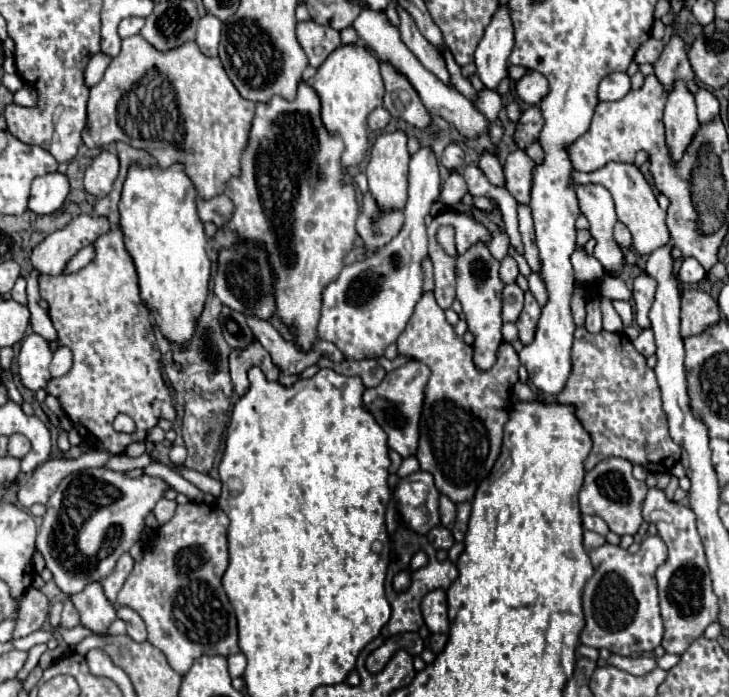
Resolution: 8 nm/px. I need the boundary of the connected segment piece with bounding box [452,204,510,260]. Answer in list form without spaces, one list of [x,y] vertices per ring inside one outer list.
[[[454,204],[452,210],[454,210],[454,212],[460,212],[460,214],[464,214],[464,216],[468,216],[468,218],[472,218],[474,222],[482,224],[482,226],[488,230],[488,234],[490,234],[490,244],[488,244],[488,248],[490,248],[490,252],[492,252],[494,258],[502,260],[502,258],[508,254],[510,238],[508,238],[508,236],[504,234],[504,230],[500,230],[488,216],[484,216],[480,210],[476,210],[476,208],[472,208],[472,206],[464,206],[464,204]]]

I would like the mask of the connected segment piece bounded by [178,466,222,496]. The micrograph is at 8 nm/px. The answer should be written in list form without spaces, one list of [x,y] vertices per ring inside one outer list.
[[[178,466],[178,472],[180,472],[186,480],[190,480],[194,486],[198,486],[200,490],[204,490],[204,492],[208,492],[208,494],[214,494],[214,496],[218,496],[218,494],[220,494],[222,484],[220,484],[220,480],[218,480],[218,478],[212,478],[210,474],[194,472],[194,470],[186,468],[186,466]]]

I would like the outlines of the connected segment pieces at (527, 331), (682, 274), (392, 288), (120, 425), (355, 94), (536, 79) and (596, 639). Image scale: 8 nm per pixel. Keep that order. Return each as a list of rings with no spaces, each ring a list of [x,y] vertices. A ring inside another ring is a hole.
[[[526,292],[524,310],[516,322],[518,332],[520,332],[520,342],[524,346],[532,344],[534,334],[536,334],[536,324],[538,324],[538,302],[534,302],[534,296],[530,292]]]
[[[684,258],[684,260],[682,260],[682,266],[680,266],[680,272],[678,272],[678,278],[680,278],[684,284],[702,282],[704,276],[706,276],[706,270],[702,268],[702,264],[700,264],[696,258]]]
[[[420,148],[418,154],[410,158],[408,202],[404,208],[404,226],[398,236],[364,260],[344,266],[338,280],[326,286],[322,294],[318,338],[336,344],[346,360],[378,360],[406,328],[416,302],[422,298],[422,260],[428,256],[424,218],[438,196],[440,176],[436,158],[430,148]]]
[[[118,414],[116,420],[114,420],[114,428],[118,432],[134,432],[134,420],[126,414]]]
[[[340,46],[324,60],[318,72],[306,80],[306,84],[314,88],[320,98],[320,116],[324,128],[328,134],[340,136],[346,144],[346,150],[342,154],[342,168],[348,170],[352,166],[358,166],[368,152],[368,114],[374,108],[382,106],[384,96],[378,58],[362,46]]]
[[[528,70],[526,76],[520,82],[516,82],[516,92],[522,102],[536,106],[550,92],[550,86],[548,86],[546,76],[542,76],[536,70]]]
[[[646,536],[636,554],[612,544],[590,550],[594,576],[584,586],[584,630],[580,642],[594,648],[608,648],[612,654],[632,656],[638,652],[652,652],[664,634],[664,624],[658,608],[656,568],[668,558],[668,548],[660,536]]]

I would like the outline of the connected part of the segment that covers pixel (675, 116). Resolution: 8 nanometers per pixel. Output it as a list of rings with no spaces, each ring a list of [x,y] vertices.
[[[676,80],[672,90],[668,92],[668,102],[664,110],[664,126],[666,126],[666,142],[670,146],[670,154],[674,160],[682,158],[694,130],[698,130],[700,122],[696,118],[694,94],[690,88]]]

